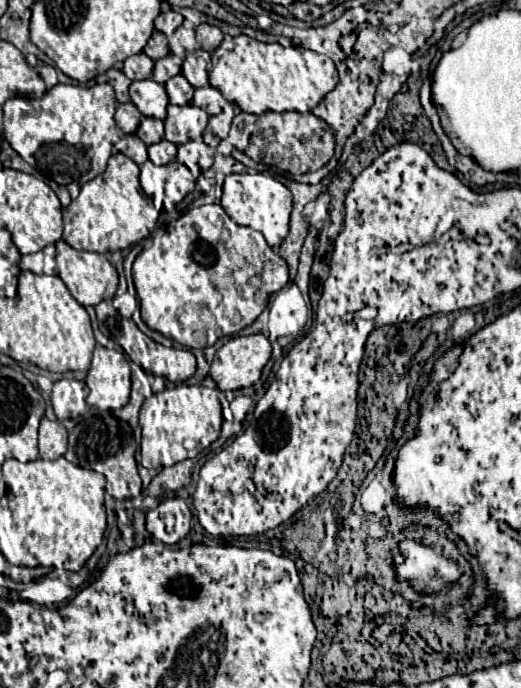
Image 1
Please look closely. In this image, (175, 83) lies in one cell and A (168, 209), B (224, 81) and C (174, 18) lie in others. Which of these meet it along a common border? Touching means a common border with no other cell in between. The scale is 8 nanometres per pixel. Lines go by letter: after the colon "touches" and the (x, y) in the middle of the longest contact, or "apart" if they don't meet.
A: apart
B: apart
C: apart

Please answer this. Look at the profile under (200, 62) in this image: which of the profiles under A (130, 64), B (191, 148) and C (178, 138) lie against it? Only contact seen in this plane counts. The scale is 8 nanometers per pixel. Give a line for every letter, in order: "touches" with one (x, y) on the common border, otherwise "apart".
A: apart
B: apart
C: apart

